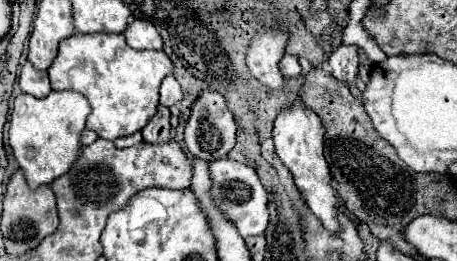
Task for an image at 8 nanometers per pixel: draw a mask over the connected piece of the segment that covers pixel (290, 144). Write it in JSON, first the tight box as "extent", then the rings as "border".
{"extent":[272,104,346,234],"border":[[[302,104],[288,106],[284,112],[278,114],[278,118],[274,122],[272,142],[274,142],[276,156],[292,172],[294,184],[296,184],[302,200],[310,208],[310,212],[324,224],[326,230],[330,230],[332,234],[340,232],[338,216],[346,214],[346,212],[344,212],[338,192],[330,184],[332,174],[330,174],[330,166],[324,158],[324,126],[322,126],[318,114]]]}

